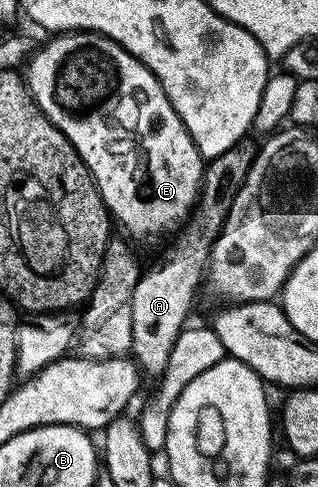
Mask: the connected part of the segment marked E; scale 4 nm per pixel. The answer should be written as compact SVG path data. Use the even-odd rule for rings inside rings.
M66 31L53 34L49 39L52 40L48 44L40 45L26 64L28 92L34 97L38 109L70 141L70 145L74 145L78 157L82 157L86 169L92 174L92 180L96 182L96 188L100 190L102 201L108 206L109 216L115 222L116 219L120 222L121 229L125 231L121 232L129 240L152 239L155 235L162 234L163 231L175 232L195 208L196 198L200 195L200 183L204 179L206 159L194 145L186 125L180 119L180 114L170 105L170 101L166 97L162 85L157 81L156 75L150 73L150 69L146 65L142 65L130 53L126 53L126 49L122 49L122 45L118 45L112 39L107 39L104 35L96 34L95 31Z

